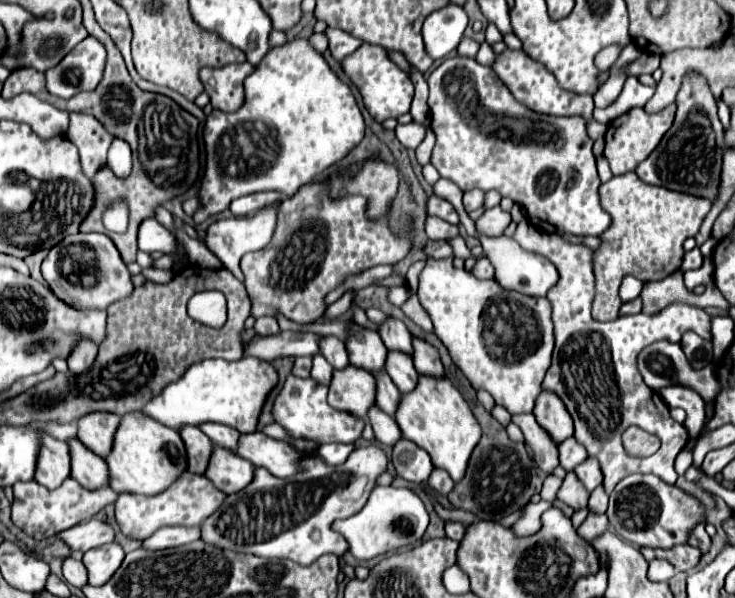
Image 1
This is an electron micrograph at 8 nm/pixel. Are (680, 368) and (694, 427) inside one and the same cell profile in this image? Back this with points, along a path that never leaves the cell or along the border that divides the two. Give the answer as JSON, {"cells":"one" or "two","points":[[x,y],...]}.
{"cells":"two","points":[[658,390],[674,385],[682,385],[699,393],[706,402]]}

